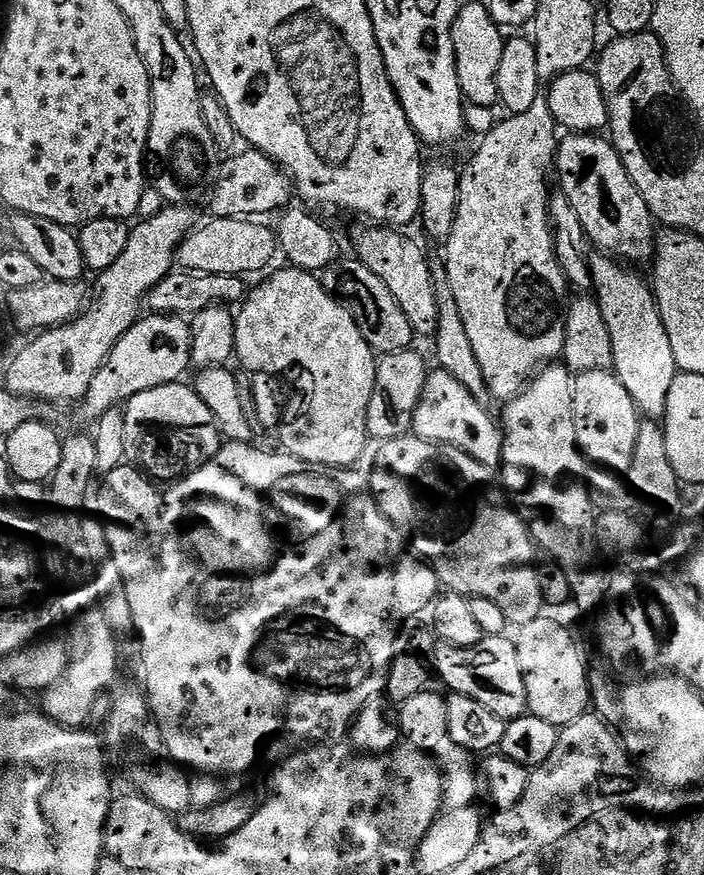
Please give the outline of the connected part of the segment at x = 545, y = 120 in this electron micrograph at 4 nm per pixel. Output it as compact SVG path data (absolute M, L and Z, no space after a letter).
M541 98L530 106L530 110L509 115L508 120L496 124L484 136L484 141L476 148L472 161L463 166L460 175L460 197L457 202L457 214L454 218L453 229L443 245L444 257L442 263L448 275L450 290L454 290L454 302L458 302L458 314L462 314L462 323L466 325L466 335L470 338L470 346L474 346L474 355L478 357L478 366L482 366L482 378L486 378L486 386L493 397L497 396L500 402L513 400L523 390L530 377L537 370L561 359L564 350L564 318L566 309L570 303L570 285L562 274L562 266L556 257L554 250L554 238L552 237L552 220L548 217L550 207L550 191L544 181L544 168L551 169L556 162L556 146L558 143L558 125L554 114L550 114L547 99Z

